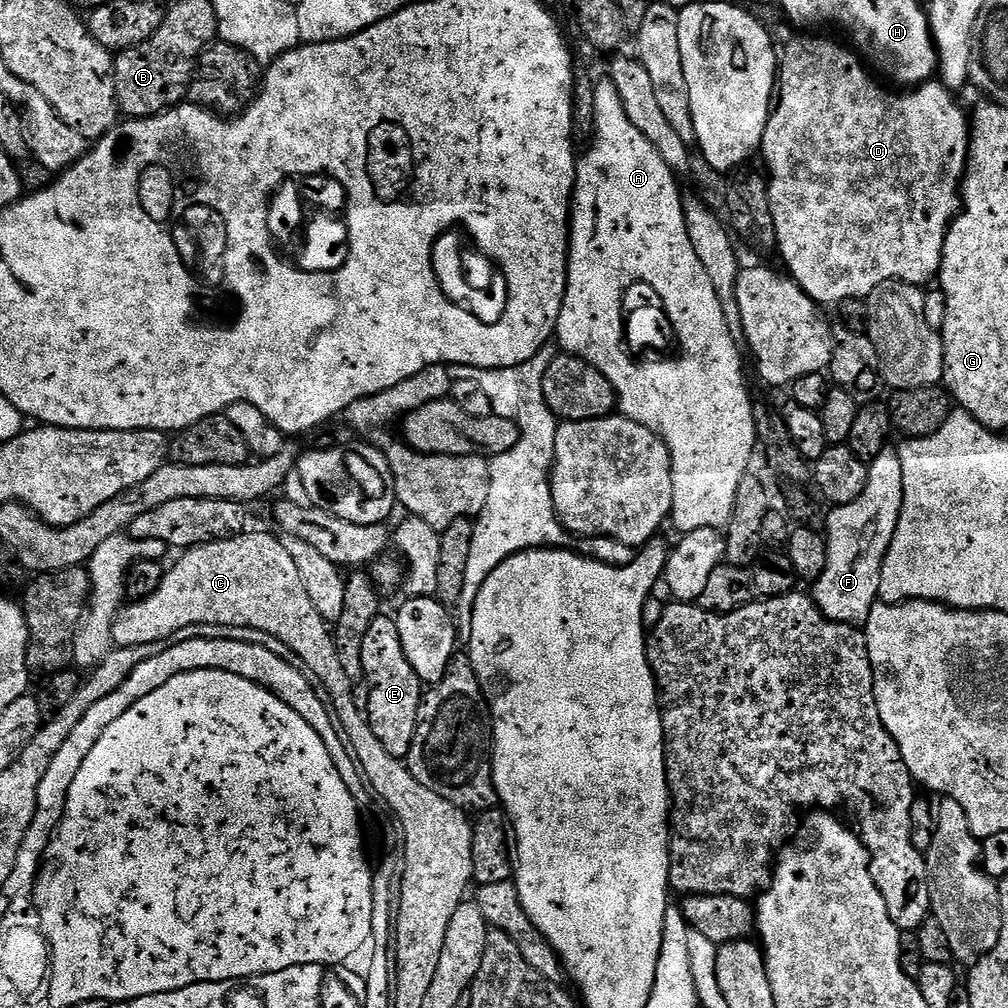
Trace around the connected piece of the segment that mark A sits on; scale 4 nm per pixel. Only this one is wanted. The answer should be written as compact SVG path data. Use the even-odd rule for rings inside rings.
M610 78L596 80L594 90L594 122L596 135L592 143L587 145L585 156L576 161L576 186L570 209L570 239L568 241L568 281L566 294L562 302L562 314L558 314L555 339L565 353L579 356L590 366L594 366L612 384L616 392L619 415L627 420L638 422L655 434L668 448L672 459L672 481L674 482L674 498L672 499L672 515L670 524L683 534L702 530L703 528L727 529L734 498L738 494L738 486L749 471L748 463L758 449L756 439L756 419L752 413L754 401L748 393L748 384L744 381L744 364L740 361L740 348L737 337L730 334L730 326L726 326L726 314L722 314L722 302L718 302L718 294L714 290L714 282L710 282L710 274L706 274L706 266L694 254L694 242L690 242L690 234L684 217L684 196L676 185L677 173L672 171L666 162L662 162L662 154L654 150L654 146L630 122L626 114L626 106L622 106L622 98L618 98L618 90Z

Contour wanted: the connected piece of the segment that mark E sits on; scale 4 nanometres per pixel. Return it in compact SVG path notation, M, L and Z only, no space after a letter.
M391 615L376 616L366 629L362 638L362 670L363 683L368 690L366 715L370 730L374 730L374 738L382 742L386 754L390 754L395 760L404 760L412 749L418 726L422 682L414 666L410 666L406 650L402 650L402 634L398 634L398 626Z

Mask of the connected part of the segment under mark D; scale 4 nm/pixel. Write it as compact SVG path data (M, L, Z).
M800 36L785 46L778 60L778 99L771 109L768 125L764 131L762 157L768 167L766 179L770 194L770 214L774 214L776 248L784 259L783 267L796 285L815 300L817 305L840 304L843 300L867 298L878 286L891 280L907 284L928 286L940 275L942 250L946 234L962 207L962 181L968 167L968 142L970 139L970 116L960 109L953 89L942 82L929 82L911 90L887 92L870 73L865 61L851 47L843 48L824 36Z

